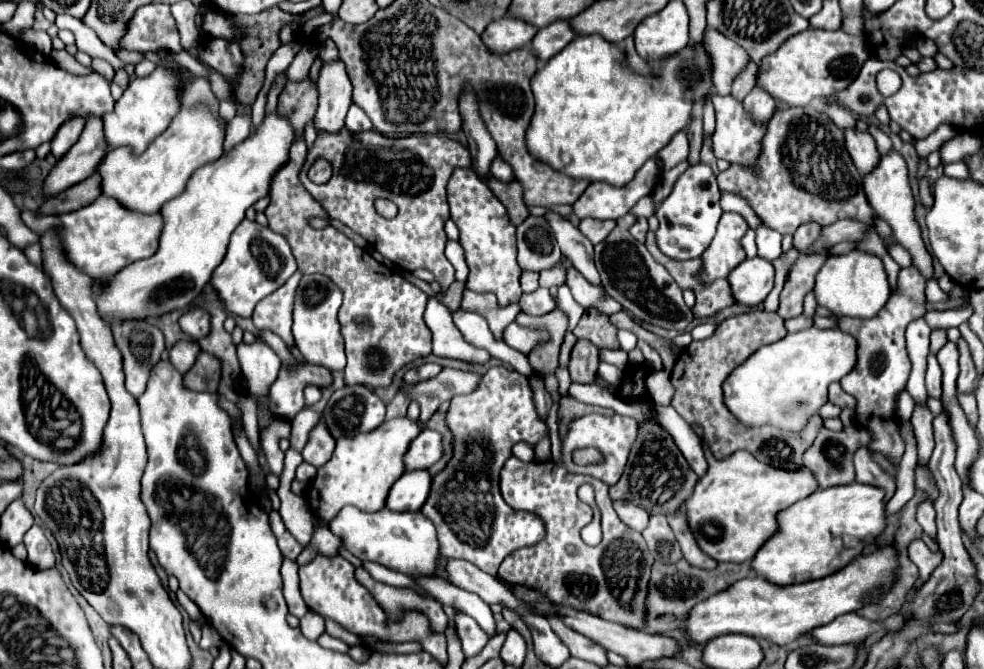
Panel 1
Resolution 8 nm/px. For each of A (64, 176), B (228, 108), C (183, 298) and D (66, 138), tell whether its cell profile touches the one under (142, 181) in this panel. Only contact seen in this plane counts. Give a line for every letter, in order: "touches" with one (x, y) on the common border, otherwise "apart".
A: touches (103, 161)
B: touches (223, 118)
C: touches (189, 179)
D: apart

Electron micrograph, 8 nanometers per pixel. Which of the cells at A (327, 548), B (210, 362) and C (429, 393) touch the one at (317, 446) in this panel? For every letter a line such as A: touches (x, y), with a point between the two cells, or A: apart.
A: apart
B: apart
C: apart

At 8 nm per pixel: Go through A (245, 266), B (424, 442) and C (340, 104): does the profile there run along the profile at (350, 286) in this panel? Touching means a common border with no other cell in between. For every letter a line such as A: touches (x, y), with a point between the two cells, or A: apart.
A: touches (287, 244)
B: apart
C: touches (317, 100)

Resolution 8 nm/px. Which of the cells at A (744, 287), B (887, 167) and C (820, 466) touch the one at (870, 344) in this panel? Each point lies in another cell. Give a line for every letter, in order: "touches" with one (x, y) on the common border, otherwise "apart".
A: apart
B: touches (920, 272)
C: touches (867, 431)

